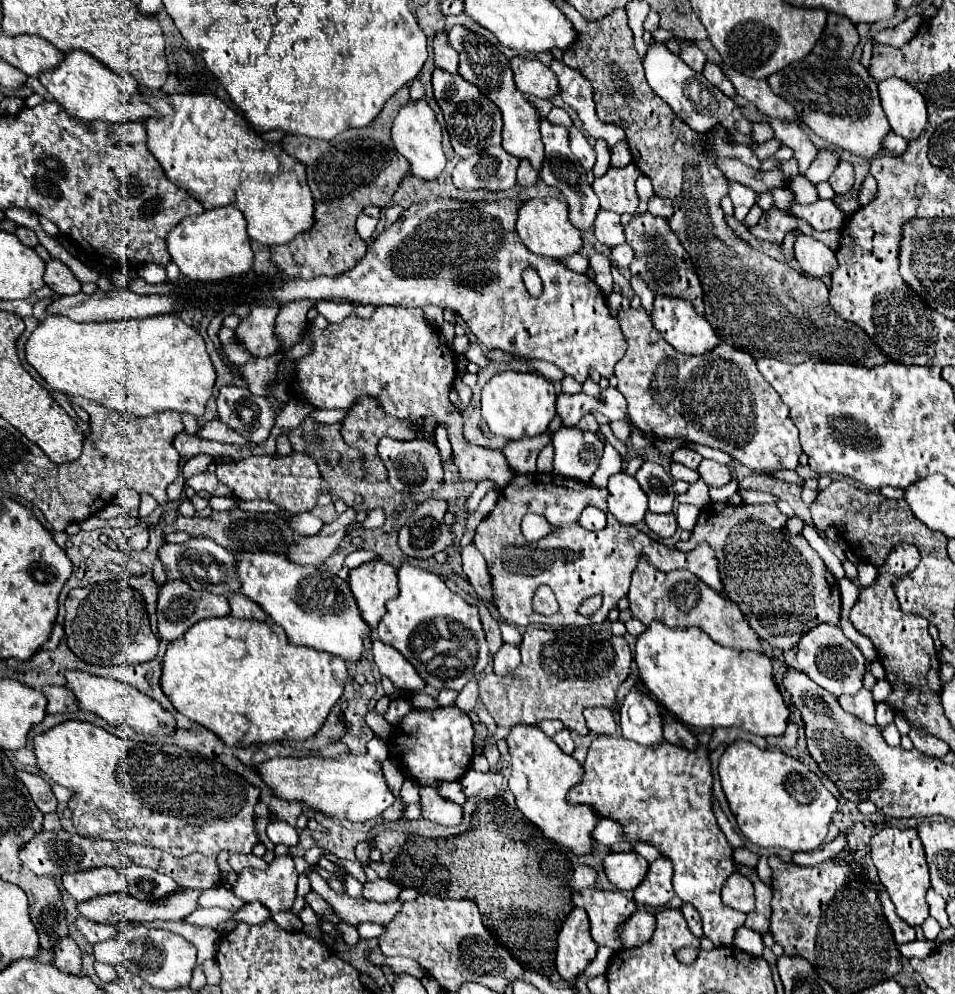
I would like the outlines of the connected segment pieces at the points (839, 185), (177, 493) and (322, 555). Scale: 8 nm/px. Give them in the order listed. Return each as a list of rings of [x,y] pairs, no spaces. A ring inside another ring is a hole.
[[[841,160],[835,168],[835,172],[831,174],[829,178],[829,184],[833,186],[835,194],[845,194],[847,190],[853,188],[853,182],[855,182],[855,176],[853,176],[853,166],[845,160]]]
[[[179,474],[177,480],[167,488],[167,494],[169,494],[171,502],[179,502],[181,500],[181,496],[183,496],[183,484],[185,484],[185,478],[183,478],[183,474]]]
[[[349,508],[343,512],[335,522],[325,524],[319,534],[311,538],[301,538],[299,542],[293,542],[289,550],[285,552],[287,560],[297,562],[301,566],[323,566],[329,556],[339,548],[347,526],[355,522],[355,510]]]

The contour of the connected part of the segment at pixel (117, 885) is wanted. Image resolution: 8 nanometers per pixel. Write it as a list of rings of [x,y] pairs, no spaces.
[[[91,868],[77,874],[65,874],[61,878],[63,888],[77,900],[87,902],[101,894],[113,894],[113,892],[127,892],[127,884],[121,878],[121,874],[115,868]]]

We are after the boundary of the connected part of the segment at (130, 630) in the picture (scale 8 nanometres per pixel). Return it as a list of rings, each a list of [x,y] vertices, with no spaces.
[[[103,582],[85,588],[75,588],[65,600],[65,636],[71,652],[93,666],[119,666],[143,664],[157,656],[159,640],[151,632],[145,614],[145,602],[139,592],[131,590],[125,582]]]

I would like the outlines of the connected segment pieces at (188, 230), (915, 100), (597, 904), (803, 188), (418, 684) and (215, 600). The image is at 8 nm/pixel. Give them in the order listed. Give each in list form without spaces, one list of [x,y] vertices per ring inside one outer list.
[[[233,206],[183,218],[183,222],[179,222],[167,234],[167,250],[181,274],[195,282],[221,282],[227,278],[239,278],[253,268],[253,252],[251,240],[245,232],[245,216]]]
[[[887,78],[879,82],[879,96],[883,112],[893,132],[923,132],[927,124],[925,98],[901,78]]]
[[[599,886],[573,892],[573,902],[589,914],[591,936],[597,946],[619,950],[615,928],[637,910],[635,902],[625,898],[621,892],[603,890]]]
[[[795,176],[795,178],[791,178],[791,190],[795,190],[797,202],[799,202],[801,206],[805,206],[805,204],[813,204],[813,202],[819,200],[819,196],[817,196],[817,188],[815,188],[811,182],[807,182],[803,176]]]
[[[375,640],[373,660],[381,676],[387,676],[397,688],[403,688],[403,690],[423,690],[425,688],[425,680],[413,670],[413,666],[399,652],[395,652],[393,646],[387,646]]]
[[[169,580],[161,586],[159,590],[159,600],[157,600],[157,630],[161,640],[175,642],[177,638],[183,638],[183,634],[197,622],[205,618],[215,618],[215,616],[227,616],[229,614],[229,602],[225,596],[217,596],[205,590],[191,590],[185,582],[179,580]]]

